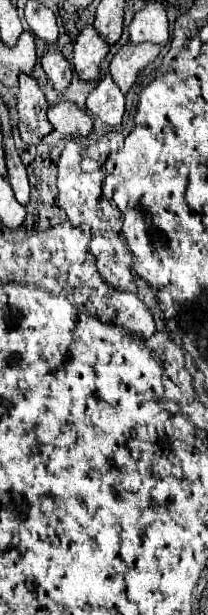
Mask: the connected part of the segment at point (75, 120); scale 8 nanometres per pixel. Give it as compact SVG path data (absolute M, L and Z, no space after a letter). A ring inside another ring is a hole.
M61 100L55 106L51 106L47 110L47 116L49 116L49 122L53 124L51 134L47 134L41 140L47 146L55 146L57 142L67 138L85 138L93 128L91 114L83 112L79 106L67 100Z

